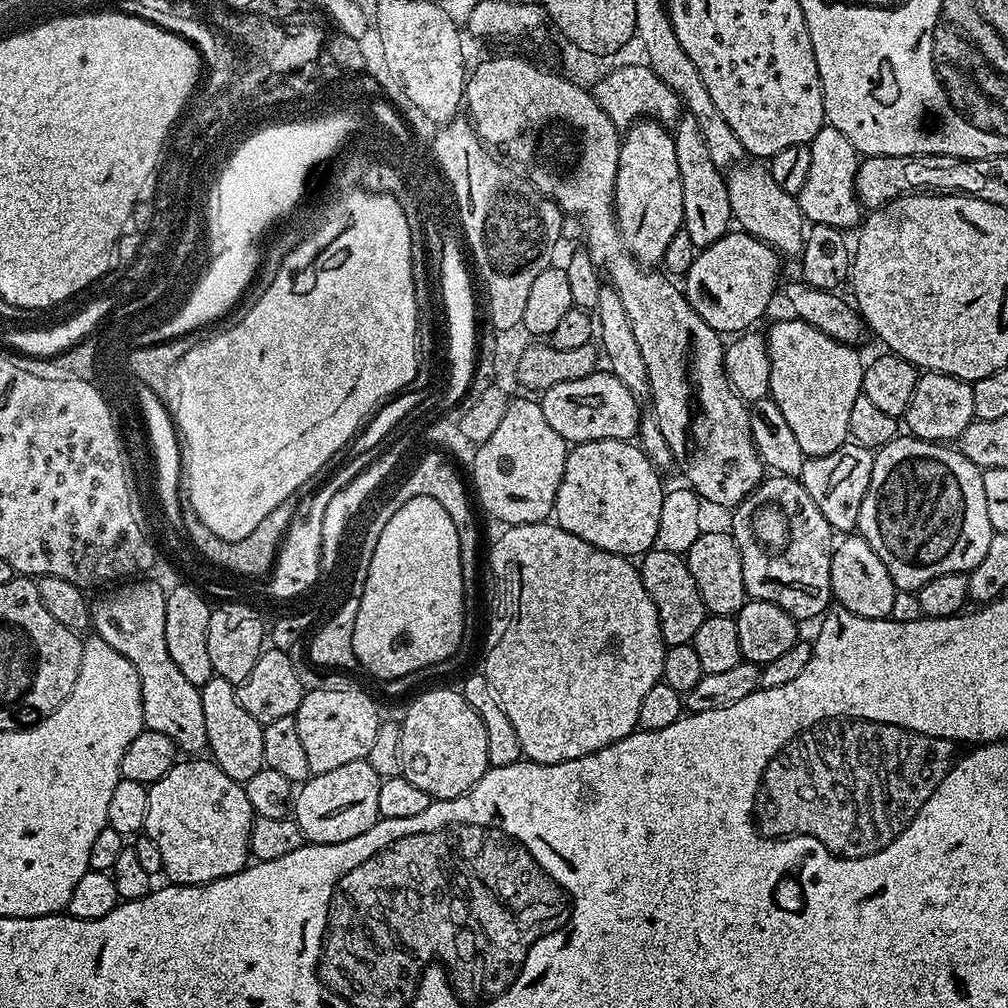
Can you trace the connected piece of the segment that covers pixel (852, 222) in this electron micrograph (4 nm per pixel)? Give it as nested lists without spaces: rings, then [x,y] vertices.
[[[825,123],[824,127],[814,134],[810,150],[810,170],[802,190],[795,193],[798,206],[802,210],[805,221],[809,225],[821,224],[834,226],[841,230],[855,229],[862,220],[862,205],[856,196],[856,171],[861,162],[856,148],[842,134],[842,130],[834,130],[834,126]]]

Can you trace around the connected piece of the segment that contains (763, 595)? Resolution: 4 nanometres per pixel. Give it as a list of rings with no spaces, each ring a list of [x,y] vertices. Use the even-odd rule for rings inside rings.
[[[769,475],[760,481],[759,486],[741,504],[735,505],[732,514],[730,531],[738,546],[738,554],[742,554],[742,578],[749,597],[782,606],[782,610],[786,610],[798,622],[812,620],[815,616],[823,617],[829,611],[828,604],[833,603],[830,562],[834,533],[826,518],[822,518],[822,510],[814,506],[814,498],[806,494],[799,479]]]

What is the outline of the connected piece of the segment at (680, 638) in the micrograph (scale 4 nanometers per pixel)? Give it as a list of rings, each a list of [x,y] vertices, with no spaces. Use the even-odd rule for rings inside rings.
[[[653,546],[639,557],[638,567],[642,586],[646,586],[646,594],[650,594],[658,610],[658,622],[665,645],[673,648],[691,644],[694,634],[698,634],[698,626],[702,626],[702,622],[710,614],[702,602],[702,594],[698,594],[698,585],[690,575],[687,559],[678,553]]]

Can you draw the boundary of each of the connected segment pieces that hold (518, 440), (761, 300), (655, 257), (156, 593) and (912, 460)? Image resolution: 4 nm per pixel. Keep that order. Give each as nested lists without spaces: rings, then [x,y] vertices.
[[[513,399],[509,403],[506,414],[502,414],[502,422],[498,422],[494,434],[475,449],[476,457],[472,460],[472,480],[470,476],[475,499],[478,504],[480,499],[481,506],[494,519],[501,520],[501,525],[545,523],[553,515],[558,486],[562,482],[569,451],[568,441],[560,437],[558,430],[552,429],[550,422],[546,422],[546,414],[542,414],[539,403],[535,399]]]
[[[729,230],[729,232],[722,238],[718,238],[710,246],[699,249],[694,258],[694,262],[690,266],[690,270],[682,278],[682,291],[684,296],[690,302],[690,306],[694,306],[694,310],[702,318],[702,322],[706,322],[706,326],[713,328],[715,332],[721,334],[727,334],[727,332],[732,332],[728,334],[739,334],[742,332],[747,332],[753,327],[752,324],[764,311],[768,308],[768,303],[772,300],[772,295],[777,295],[778,292],[778,282],[776,284],[776,279],[780,276],[780,263],[782,263],[781,257],[778,255],[775,248],[772,248],[768,244],[763,244],[758,238],[754,238],[749,234],[749,232],[741,232],[739,230]]]
[[[643,118],[629,125],[623,133],[620,141],[620,153],[618,154],[618,170],[616,171],[616,194],[614,197],[614,211],[616,214],[616,225],[620,228],[620,238],[624,241],[624,245],[628,247],[628,253],[645,266],[656,266],[661,263],[666,254],[666,246],[670,242],[670,238],[674,238],[674,234],[682,227],[684,215],[682,214],[682,178],[678,174],[678,157],[674,155],[674,138],[671,131],[659,120],[651,118]]]
[[[136,578],[113,587],[109,596],[95,601],[92,608],[92,628],[118,654],[122,654],[138,670],[138,682],[142,686],[142,714],[147,731],[166,734],[184,754],[200,754],[205,751],[206,721],[202,715],[202,698],[199,687],[190,682],[174,666],[170,650],[166,650],[164,629],[165,585],[155,584],[148,578]]]
[[[911,434],[897,435],[895,440],[875,453],[870,486],[858,514],[858,532],[882,558],[897,589],[919,590],[926,582],[942,574],[969,573],[990,547],[992,527],[986,514],[986,489],[982,487],[982,469],[947,443],[919,440]]]

